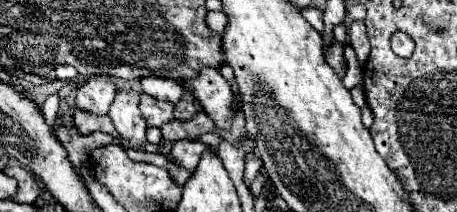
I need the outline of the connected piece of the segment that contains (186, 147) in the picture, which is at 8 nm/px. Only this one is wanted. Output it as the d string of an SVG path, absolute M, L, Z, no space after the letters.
M178 140L178 142L174 142L170 154L172 154L174 162L176 162L180 168L186 168L186 170L192 172L192 170L198 166L200 156L202 156L202 152L204 152L206 148L208 148L208 146L202 144L202 142L198 142L198 140Z

